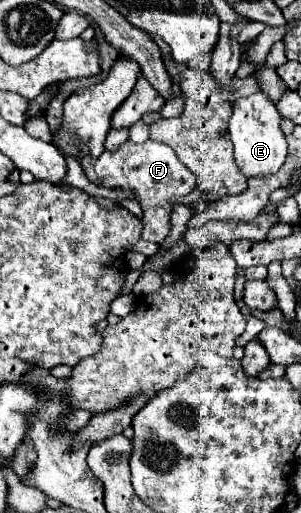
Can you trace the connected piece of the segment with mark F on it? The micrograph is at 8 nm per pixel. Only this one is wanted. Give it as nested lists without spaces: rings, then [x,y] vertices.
[[[125,142],[115,152],[103,152],[99,158],[91,158],[87,148],[81,148],[81,166],[87,178],[105,188],[131,188],[137,194],[137,200],[143,208],[143,236],[145,240],[161,244],[169,234],[169,214],[177,200],[189,196],[195,190],[193,174],[179,162],[175,152],[161,142],[133,144]]]

